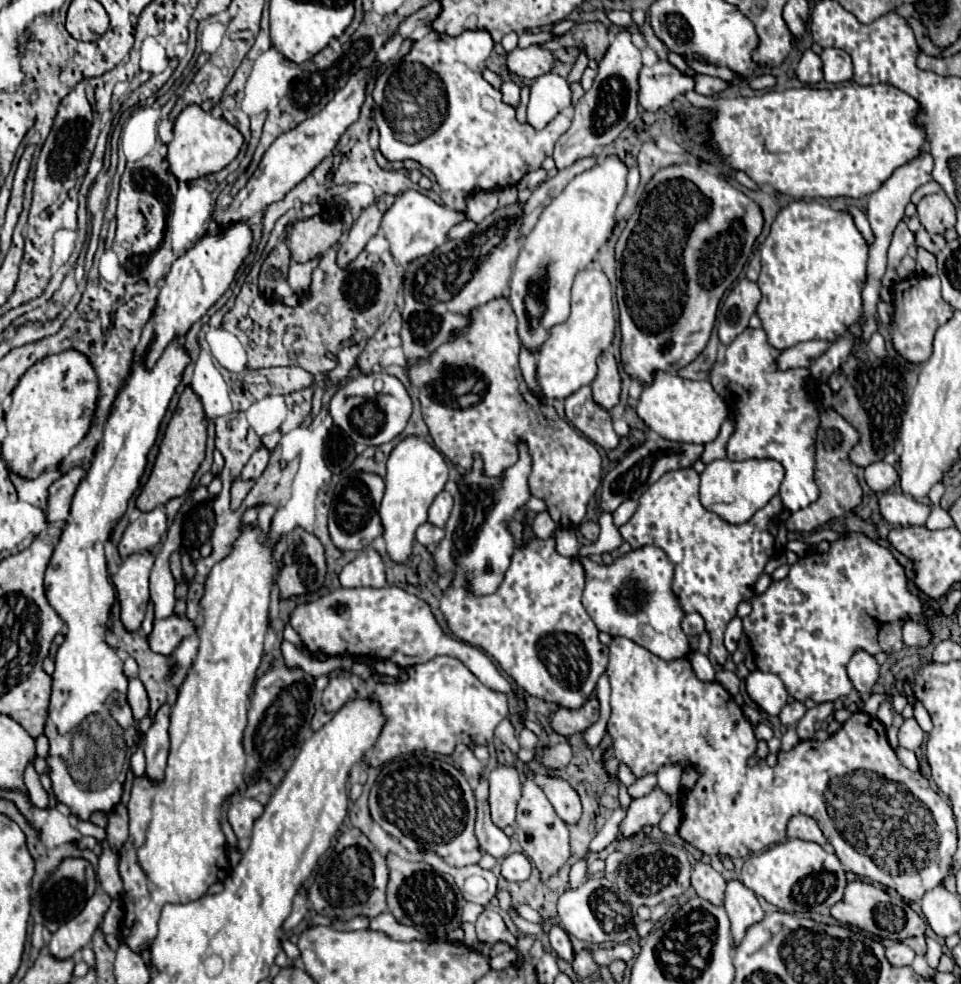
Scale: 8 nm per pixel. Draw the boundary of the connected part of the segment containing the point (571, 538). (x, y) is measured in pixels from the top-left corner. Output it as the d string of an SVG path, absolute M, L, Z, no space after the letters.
M557 528L555 531L556 551L564 557L576 557L578 555L578 541L573 528Z

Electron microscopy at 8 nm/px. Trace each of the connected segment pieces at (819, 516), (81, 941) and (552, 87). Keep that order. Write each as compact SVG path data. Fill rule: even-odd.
M824 409L820 413L820 427L816 435L816 473L814 473L816 485L820 487L820 497L816 503L798 509L788 517L786 521L788 531L814 531L826 521L840 517L846 511L852 511L856 505L860 505L862 489L858 477L852 473L852 463L848 459L848 453L858 439L860 439L858 431L854 437L854 427L844 417L840 417L834 409ZM838 459L840 459L840 467L838 467Z
M96 893L74 919L70 919L52 935L52 941L48 945L50 953L58 959L66 959L88 945L110 907L110 901L112 899L108 893Z
M546 73L534 79L530 87L528 123L536 129L544 129L564 107L570 107L572 91L564 77Z

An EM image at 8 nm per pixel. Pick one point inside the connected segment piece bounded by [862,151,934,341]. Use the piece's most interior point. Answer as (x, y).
(886, 206)

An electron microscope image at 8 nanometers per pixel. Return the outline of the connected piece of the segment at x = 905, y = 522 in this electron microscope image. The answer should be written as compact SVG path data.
M884 493L880 497L880 513L888 523L896 527L926 525L926 519L930 515L930 505L916 501L904 493Z

